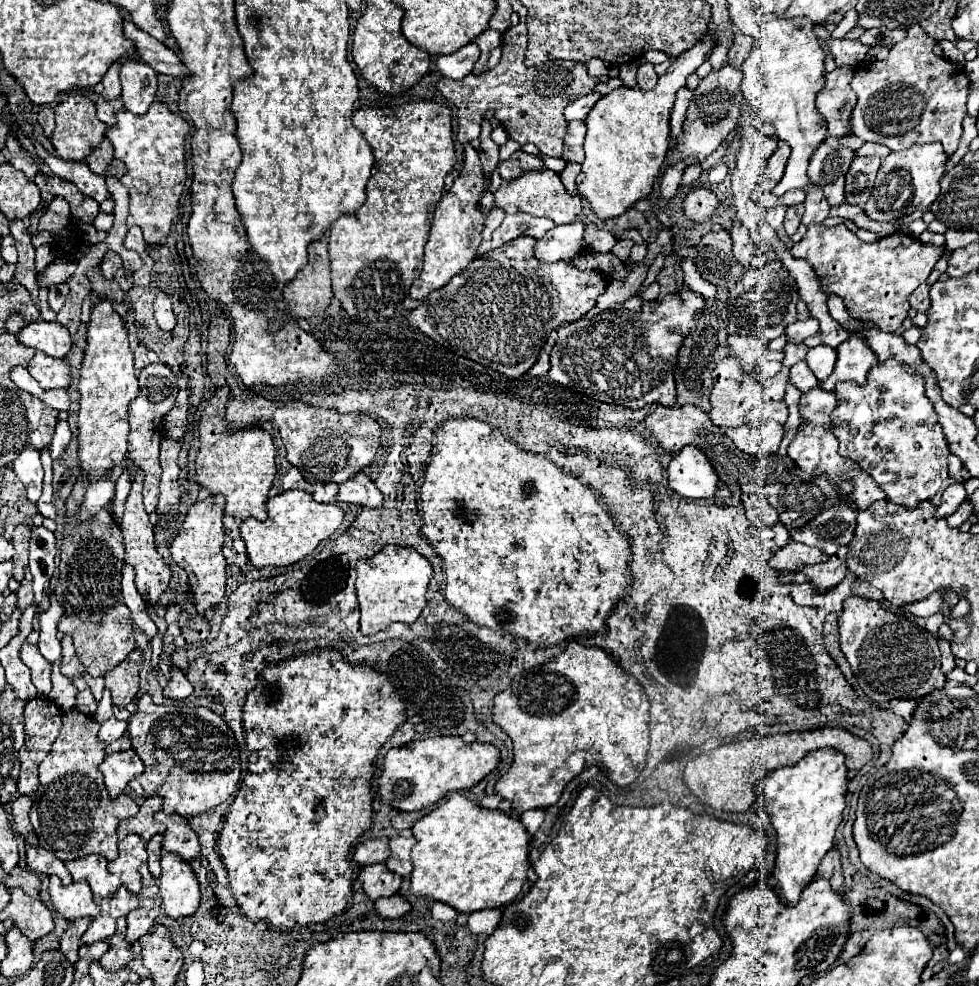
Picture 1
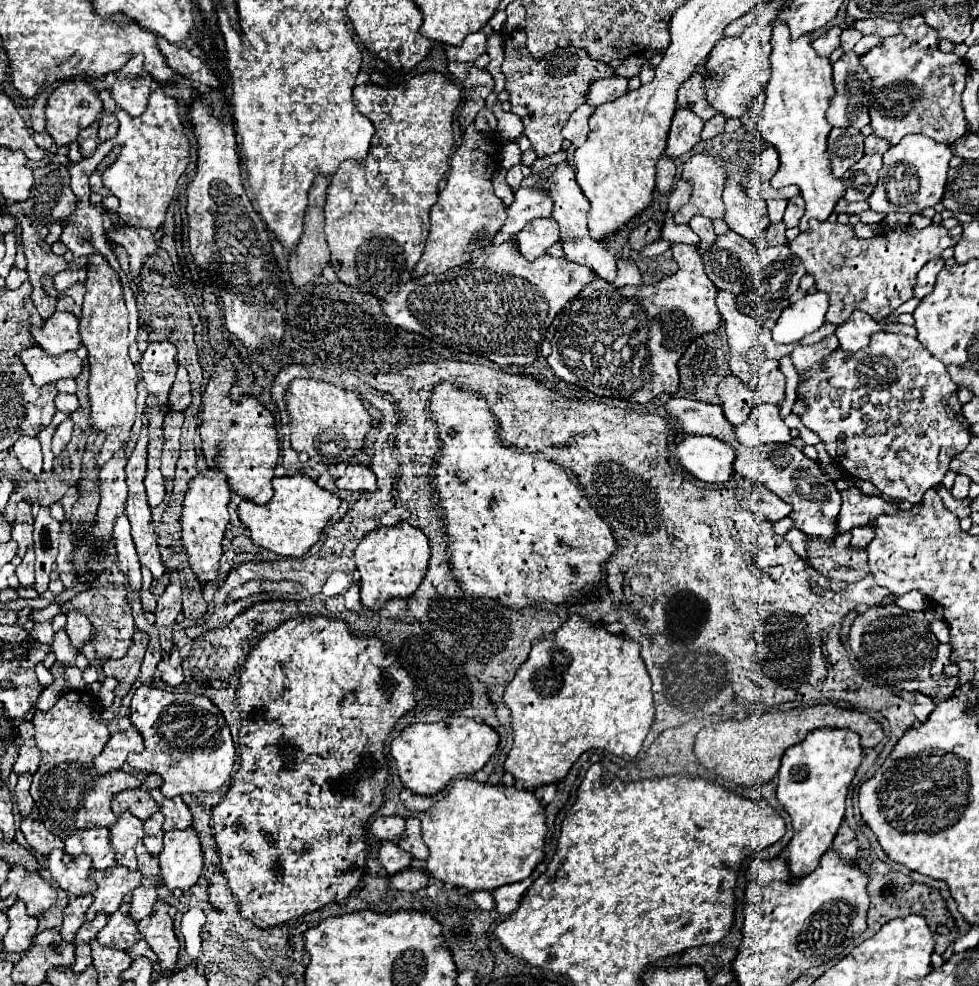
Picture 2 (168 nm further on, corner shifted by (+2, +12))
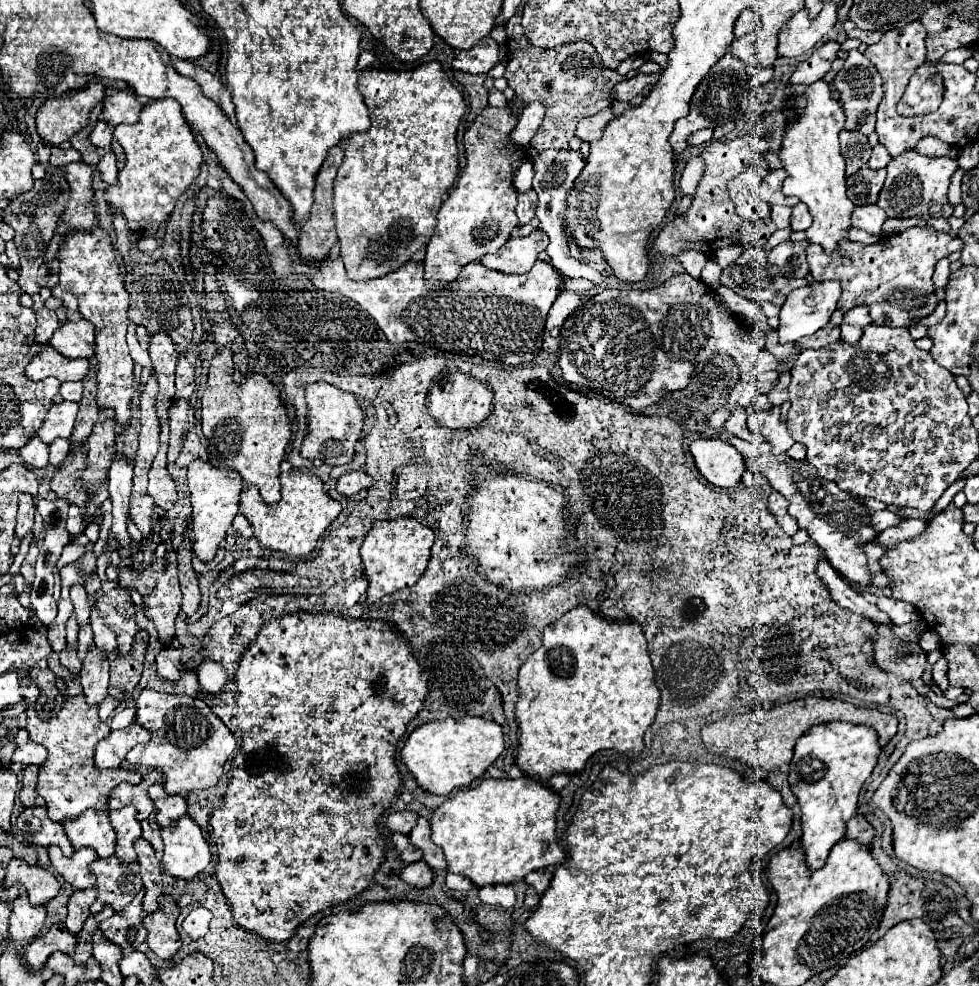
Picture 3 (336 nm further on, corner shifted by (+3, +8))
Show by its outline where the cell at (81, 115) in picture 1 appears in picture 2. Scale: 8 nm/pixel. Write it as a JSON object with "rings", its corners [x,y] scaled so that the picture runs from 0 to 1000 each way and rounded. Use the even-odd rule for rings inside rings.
{"rings":[[[86,82],[63,84],[47,106],[47,133],[57,147],[72,147],[80,135],[92,129],[104,113],[100,92]]]}

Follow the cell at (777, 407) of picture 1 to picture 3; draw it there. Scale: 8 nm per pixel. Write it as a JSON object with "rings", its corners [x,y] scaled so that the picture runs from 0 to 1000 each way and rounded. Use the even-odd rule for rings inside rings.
{"rings":[[[801,377],[796,380],[795,389],[783,400],[783,403],[790,412],[798,412],[805,406],[805,392],[807,387],[807,377]]]}

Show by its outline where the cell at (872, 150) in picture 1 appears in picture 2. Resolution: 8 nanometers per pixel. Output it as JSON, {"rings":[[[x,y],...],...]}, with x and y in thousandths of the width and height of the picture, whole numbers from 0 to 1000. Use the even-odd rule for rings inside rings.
{"rings":[[[887,137],[885,141],[883,141],[883,155],[885,157],[891,157],[891,155],[903,155],[907,149],[909,149],[909,145],[905,143],[905,141],[899,141],[899,139],[895,139],[895,137]]]}

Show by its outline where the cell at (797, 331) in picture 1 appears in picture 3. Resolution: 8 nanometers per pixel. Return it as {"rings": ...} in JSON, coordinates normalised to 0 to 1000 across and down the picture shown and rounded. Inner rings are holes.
{"rings":[[[830,285],[808,295],[796,315],[796,348],[812,348],[818,342],[830,340],[841,330],[847,328],[851,315],[855,313],[855,305],[859,301],[859,289],[855,285]]]}

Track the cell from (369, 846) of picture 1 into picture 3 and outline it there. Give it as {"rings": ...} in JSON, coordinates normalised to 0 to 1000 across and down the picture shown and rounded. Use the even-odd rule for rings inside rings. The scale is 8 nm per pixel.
{"rings":[[[408,823],[408,825],[399,825],[399,827],[395,829],[395,839],[397,839],[399,843],[408,843],[408,845],[416,847],[416,845],[424,839],[426,831],[428,831],[428,827],[426,827],[426,825],[422,825],[422,823]]]}

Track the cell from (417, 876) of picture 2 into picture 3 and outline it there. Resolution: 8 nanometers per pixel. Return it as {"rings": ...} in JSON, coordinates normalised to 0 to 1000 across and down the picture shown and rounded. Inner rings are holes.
{"rings":[[[424,873],[410,883],[410,891],[424,900],[438,900],[442,894],[442,883],[434,873]]]}

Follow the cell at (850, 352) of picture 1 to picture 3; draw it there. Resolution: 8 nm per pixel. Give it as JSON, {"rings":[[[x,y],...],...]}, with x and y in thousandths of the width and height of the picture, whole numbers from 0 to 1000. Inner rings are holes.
{"rings":[[[875,309],[871,313],[867,313],[861,319],[861,328],[859,328],[859,344],[865,348],[873,348],[879,344],[882,332],[890,330],[890,319],[888,319],[888,311],[886,309]]]}

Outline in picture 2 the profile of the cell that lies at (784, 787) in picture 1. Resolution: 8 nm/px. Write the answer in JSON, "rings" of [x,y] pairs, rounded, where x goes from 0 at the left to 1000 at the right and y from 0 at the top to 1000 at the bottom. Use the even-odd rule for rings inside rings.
{"rings":[[[831,739],[819,754],[803,760],[795,780],[793,810],[809,831],[811,849],[807,851],[803,863],[805,881],[813,891],[829,885],[836,879],[838,869],[850,857],[862,829],[866,796],[870,794],[878,772],[878,747],[866,739]]]}

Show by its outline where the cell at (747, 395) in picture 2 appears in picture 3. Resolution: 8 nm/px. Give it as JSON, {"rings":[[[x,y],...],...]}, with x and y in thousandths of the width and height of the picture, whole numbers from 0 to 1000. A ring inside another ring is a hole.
{"rings":[[[751,415],[749,421],[745,423],[745,427],[741,429],[741,435],[755,443],[755,445],[765,445],[765,435],[763,435],[763,419],[761,415]]]}

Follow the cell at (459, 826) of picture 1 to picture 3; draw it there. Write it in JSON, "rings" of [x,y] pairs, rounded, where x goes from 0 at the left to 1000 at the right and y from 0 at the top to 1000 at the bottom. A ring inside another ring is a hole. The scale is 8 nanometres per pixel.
{"rings":[[[544,788],[493,790],[487,798],[469,800],[444,820],[440,849],[453,859],[459,885],[475,887],[487,900],[532,896],[538,885],[577,873],[567,849],[569,818],[571,806]]]}

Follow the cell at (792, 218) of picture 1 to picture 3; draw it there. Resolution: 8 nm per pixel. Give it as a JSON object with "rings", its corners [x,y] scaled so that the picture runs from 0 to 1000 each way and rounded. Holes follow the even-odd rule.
{"rings":[[[814,206],[808,218],[808,234],[822,234],[828,230],[828,218],[822,206]]]}

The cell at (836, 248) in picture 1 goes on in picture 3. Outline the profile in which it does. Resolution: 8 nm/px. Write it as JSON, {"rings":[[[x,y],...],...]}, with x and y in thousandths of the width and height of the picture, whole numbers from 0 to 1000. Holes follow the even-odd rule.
{"rings":[[[931,230],[892,248],[861,244],[859,255],[853,259],[845,259],[843,255],[832,253],[832,248],[826,248],[824,267],[832,285],[853,283],[859,287],[861,299],[857,303],[857,313],[861,317],[873,309],[886,309],[894,330],[931,332],[939,324],[949,322],[959,307],[951,283],[955,267],[982,253],[984,244],[975,238],[955,234],[953,230]]]}

